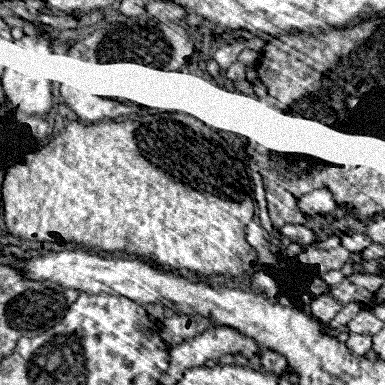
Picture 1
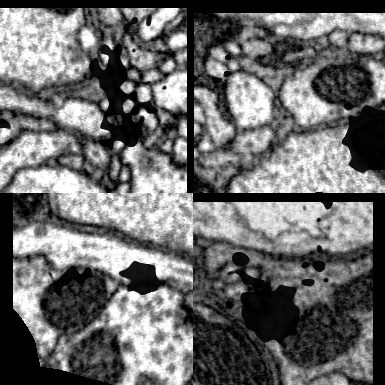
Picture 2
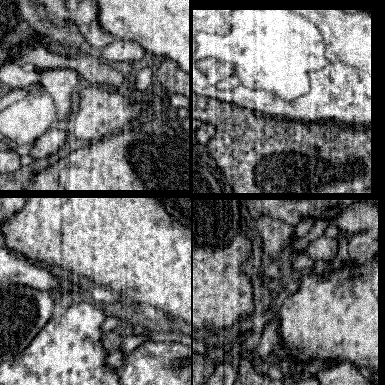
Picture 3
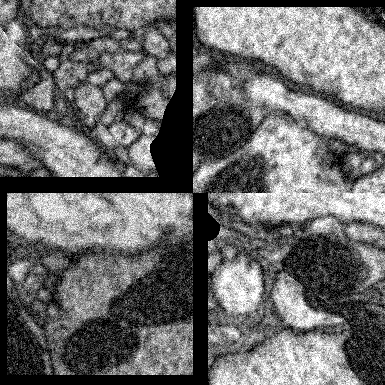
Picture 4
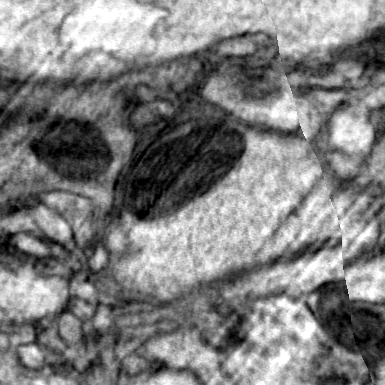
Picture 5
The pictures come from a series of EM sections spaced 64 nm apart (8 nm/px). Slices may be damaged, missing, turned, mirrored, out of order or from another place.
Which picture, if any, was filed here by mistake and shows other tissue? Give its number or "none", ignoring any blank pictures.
none

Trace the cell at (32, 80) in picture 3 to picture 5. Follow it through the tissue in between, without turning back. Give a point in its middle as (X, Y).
(379, 97)

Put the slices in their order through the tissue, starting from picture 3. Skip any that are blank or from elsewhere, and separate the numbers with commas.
3, 5, 2, 1, 4

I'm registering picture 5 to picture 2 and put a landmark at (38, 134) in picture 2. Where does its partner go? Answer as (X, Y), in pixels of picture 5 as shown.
(173, 335)

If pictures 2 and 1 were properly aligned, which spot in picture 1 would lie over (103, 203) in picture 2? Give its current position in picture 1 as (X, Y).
(62, 220)

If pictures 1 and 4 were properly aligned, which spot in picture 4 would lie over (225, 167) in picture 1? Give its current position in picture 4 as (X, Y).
(18, 352)

